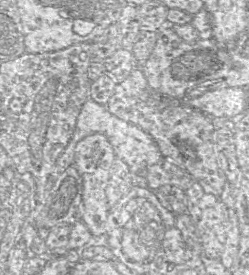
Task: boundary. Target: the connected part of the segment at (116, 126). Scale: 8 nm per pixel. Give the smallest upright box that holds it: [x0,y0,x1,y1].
[47,98,163,191]

